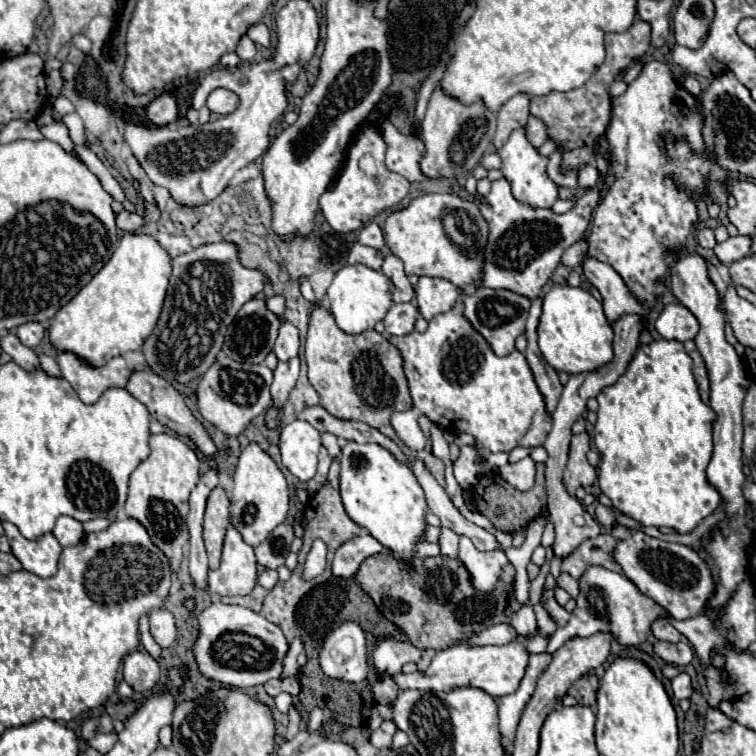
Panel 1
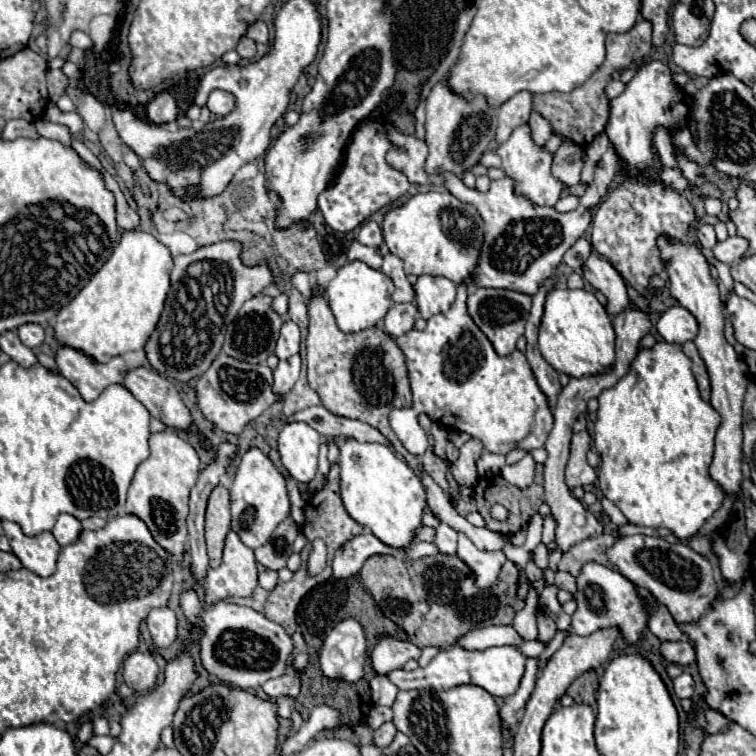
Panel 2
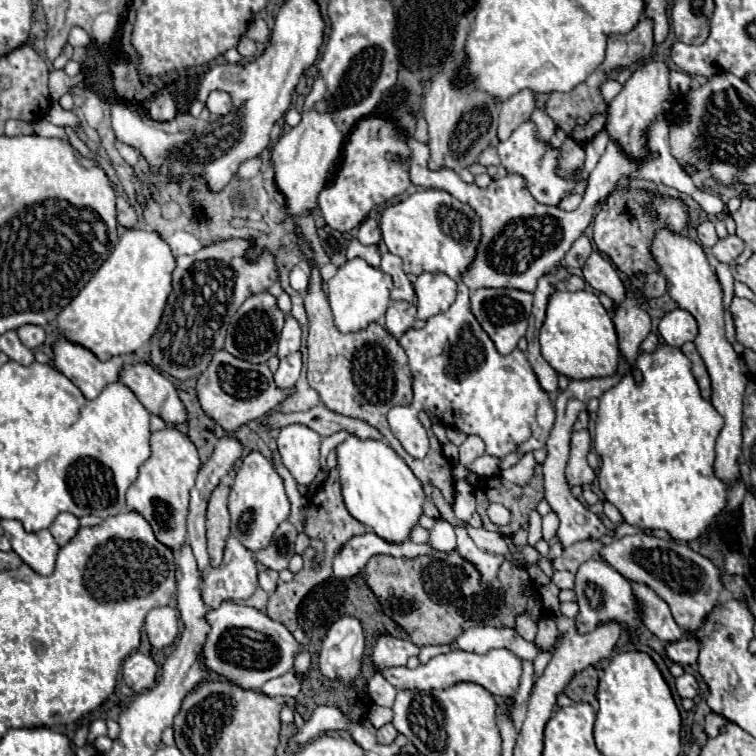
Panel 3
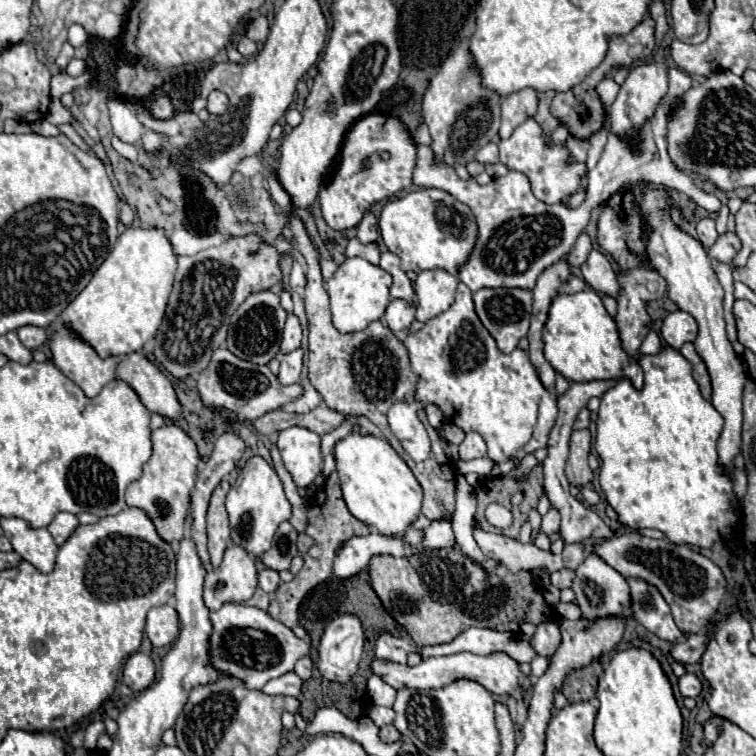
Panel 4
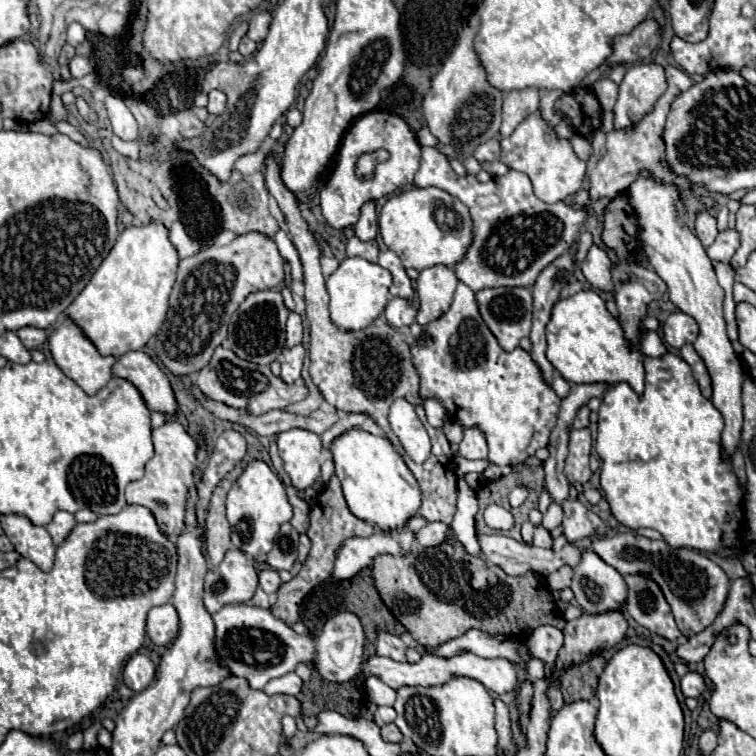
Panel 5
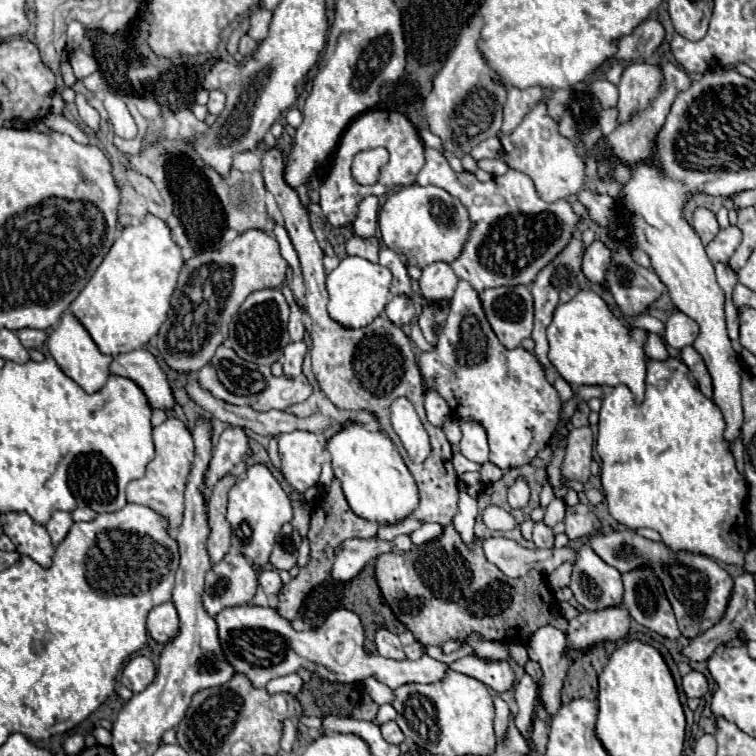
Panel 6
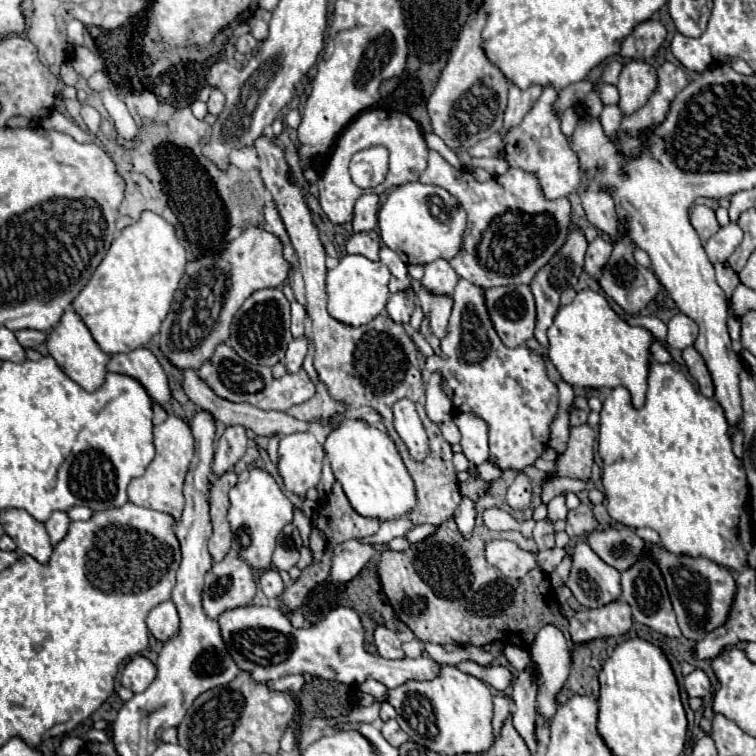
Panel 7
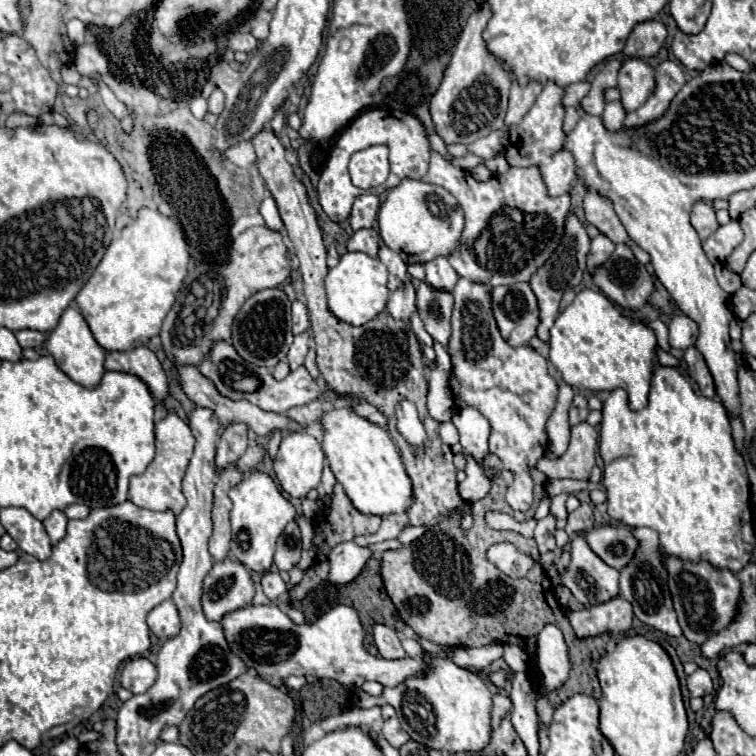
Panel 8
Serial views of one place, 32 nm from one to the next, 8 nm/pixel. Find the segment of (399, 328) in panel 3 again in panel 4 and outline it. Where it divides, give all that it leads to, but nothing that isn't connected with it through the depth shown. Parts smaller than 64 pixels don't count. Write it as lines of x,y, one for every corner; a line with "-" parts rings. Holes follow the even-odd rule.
392,300
388,304
388,308
386,308
384,318
386,318
388,328
392,332
400,334
400,332
404,332
414,322
414,318
416,318
416,306
406,302
406,300

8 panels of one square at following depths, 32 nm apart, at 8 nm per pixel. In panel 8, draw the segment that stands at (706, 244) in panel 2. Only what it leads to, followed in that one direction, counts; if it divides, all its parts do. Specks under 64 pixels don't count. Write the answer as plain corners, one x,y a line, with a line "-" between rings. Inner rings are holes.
696,202
692,208
692,214
690,214
690,224
700,234
702,240
706,240
712,232
716,232
718,222
716,222
712,206
708,206
706,202

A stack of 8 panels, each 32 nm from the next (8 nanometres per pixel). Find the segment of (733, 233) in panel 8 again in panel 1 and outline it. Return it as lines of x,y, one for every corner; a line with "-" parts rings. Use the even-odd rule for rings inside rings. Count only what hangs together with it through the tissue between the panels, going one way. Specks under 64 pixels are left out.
748,236
728,238
726,242
716,244
716,248
714,248
716,258
724,264
732,264
732,262
748,256
748,252
750,252
750,238

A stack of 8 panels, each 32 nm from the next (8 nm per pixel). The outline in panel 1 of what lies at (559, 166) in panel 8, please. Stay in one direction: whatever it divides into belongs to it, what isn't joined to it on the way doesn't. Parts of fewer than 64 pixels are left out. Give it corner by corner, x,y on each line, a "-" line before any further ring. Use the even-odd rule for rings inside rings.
526,128
514,130
508,138
508,142
498,150
500,158
502,158
502,174
510,180
512,184
512,194
530,204
530,206
540,206
540,208
550,208
556,200
558,200
558,186
548,178
546,174
546,166
548,166
548,156
540,154
530,140
526,138

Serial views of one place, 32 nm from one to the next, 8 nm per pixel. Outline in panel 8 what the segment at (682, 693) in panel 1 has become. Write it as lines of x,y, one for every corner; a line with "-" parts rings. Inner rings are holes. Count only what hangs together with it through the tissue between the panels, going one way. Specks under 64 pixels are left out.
698,668
692,676
688,676
688,690
690,690
692,696
714,694
714,682
712,682
712,678
706,670

